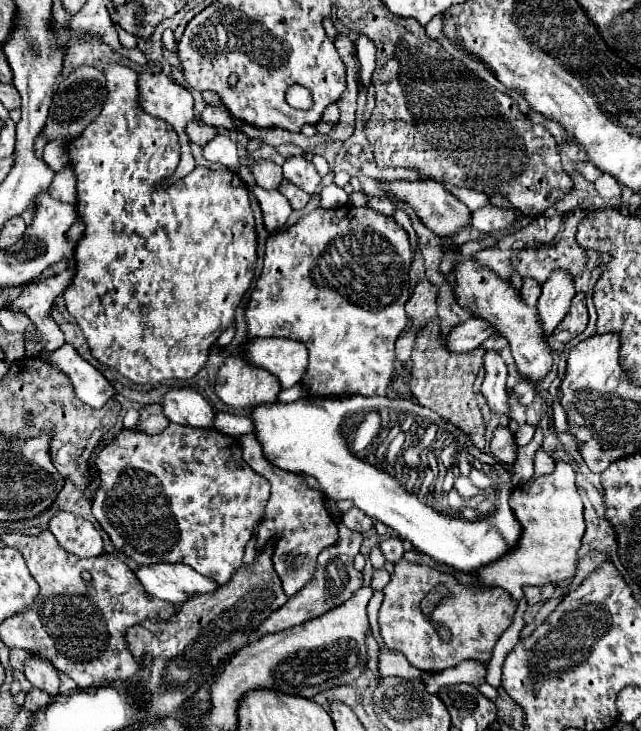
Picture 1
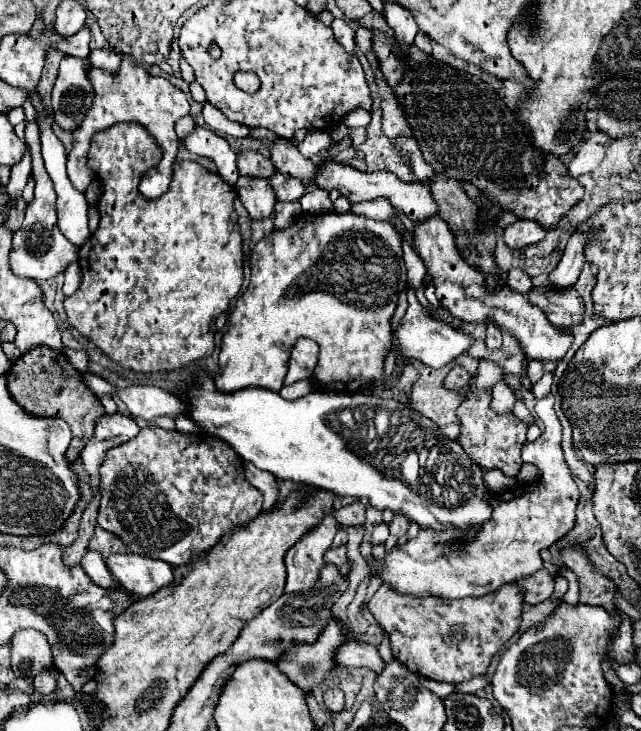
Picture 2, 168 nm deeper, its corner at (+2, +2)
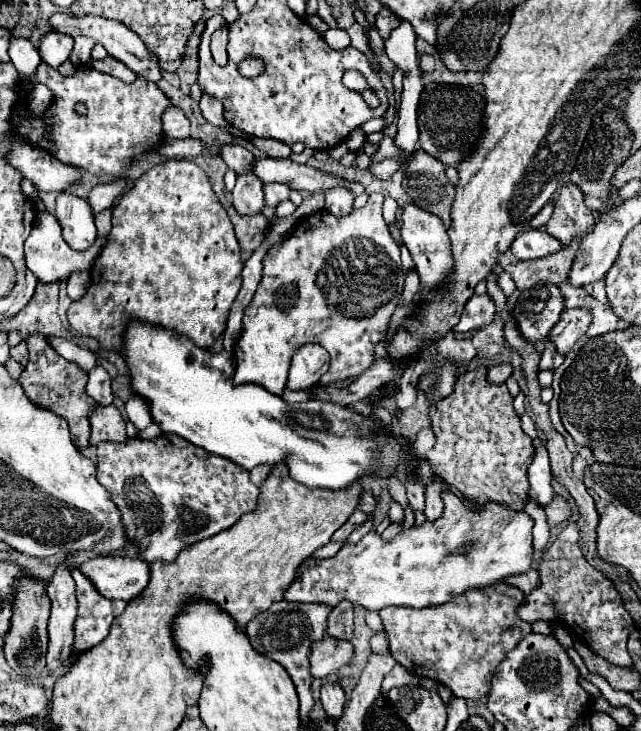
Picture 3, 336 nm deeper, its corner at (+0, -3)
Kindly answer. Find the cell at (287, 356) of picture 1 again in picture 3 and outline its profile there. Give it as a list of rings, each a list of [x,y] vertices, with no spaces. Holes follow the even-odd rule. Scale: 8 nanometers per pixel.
[[[314,343],[302,345],[292,357],[288,389],[300,391],[300,389],[312,387],[328,371],[328,365],[330,365],[330,357],[324,347]]]

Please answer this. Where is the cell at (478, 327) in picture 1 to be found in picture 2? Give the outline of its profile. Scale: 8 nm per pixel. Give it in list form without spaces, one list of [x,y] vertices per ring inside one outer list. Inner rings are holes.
[[[407,284],[407,301],[410,306],[404,314],[404,318],[400,320],[398,328],[392,330],[392,342],[390,342],[390,350],[396,350],[400,356],[404,356],[406,360],[414,358],[420,360],[422,364],[430,366],[430,368],[442,368],[444,364],[450,364],[452,360],[456,360],[456,356],[460,356],[462,352],[466,352],[472,342],[474,336],[464,334],[462,330],[452,328],[450,324],[444,324],[438,318],[432,318],[426,314],[426,310],[420,306],[420,302],[416,300],[415,289]]]

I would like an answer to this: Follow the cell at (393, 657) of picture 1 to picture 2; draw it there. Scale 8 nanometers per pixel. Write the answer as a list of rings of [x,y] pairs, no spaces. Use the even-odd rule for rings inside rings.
[[[350,638],[348,642],[344,642],[336,654],[334,654],[334,662],[338,666],[364,666],[370,668],[374,672],[382,672],[382,668],[386,666],[384,660],[378,654],[378,648],[360,640]]]

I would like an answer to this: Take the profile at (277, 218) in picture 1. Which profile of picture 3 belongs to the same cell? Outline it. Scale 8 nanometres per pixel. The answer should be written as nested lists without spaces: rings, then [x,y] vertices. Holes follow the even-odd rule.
[[[254,173],[238,175],[236,187],[232,189],[232,205],[240,215],[258,215],[262,213],[266,201],[262,193],[262,181]]]

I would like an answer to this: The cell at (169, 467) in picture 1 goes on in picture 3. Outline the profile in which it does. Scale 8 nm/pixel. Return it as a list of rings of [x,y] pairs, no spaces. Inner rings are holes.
[[[166,433],[152,441],[132,437],[126,443],[108,441],[98,445],[98,481],[106,487],[120,511],[126,537],[138,547],[138,555],[148,563],[156,559],[174,561],[184,547],[232,527],[244,513],[256,507],[260,495],[260,489],[250,481],[248,471],[234,465],[234,461],[214,457],[214,453],[206,453],[206,449],[198,445]]]

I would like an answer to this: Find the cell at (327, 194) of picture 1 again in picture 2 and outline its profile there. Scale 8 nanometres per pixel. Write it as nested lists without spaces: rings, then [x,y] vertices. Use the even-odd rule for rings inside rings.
[[[322,188],[308,190],[308,192],[302,196],[300,206],[302,206],[304,212],[310,212],[310,214],[322,214],[322,212],[332,212],[332,210],[334,210],[334,204],[330,202],[328,194],[326,194]]]

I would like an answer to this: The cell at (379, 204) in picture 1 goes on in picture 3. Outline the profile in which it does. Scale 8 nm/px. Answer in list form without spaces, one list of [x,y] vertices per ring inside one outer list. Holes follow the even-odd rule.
[[[472,295],[460,315],[458,325],[452,329],[454,332],[466,333],[474,329],[480,329],[488,323],[494,321],[496,315],[496,307],[494,301],[490,301],[488,295]]]

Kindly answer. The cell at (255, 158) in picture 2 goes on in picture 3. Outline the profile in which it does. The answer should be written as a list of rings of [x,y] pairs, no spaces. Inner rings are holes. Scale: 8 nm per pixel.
[[[226,145],[226,149],[222,149],[222,159],[238,175],[250,171],[254,167],[254,161],[256,161],[256,157],[240,145]]]

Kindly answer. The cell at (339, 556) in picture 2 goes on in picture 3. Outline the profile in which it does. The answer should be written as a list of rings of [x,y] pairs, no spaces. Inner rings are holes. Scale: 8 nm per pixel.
[[[330,541],[325,546],[316,550],[313,553],[312,557],[314,557],[315,560],[316,559],[322,560],[325,558],[333,557],[336,555],[336,553],[340,550],[342,546],[343,546],[343,543]]]

